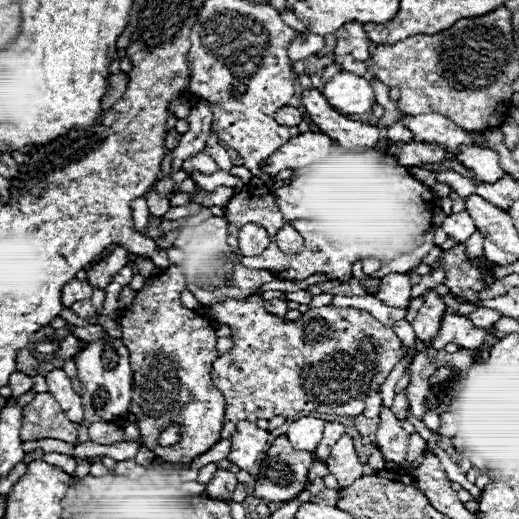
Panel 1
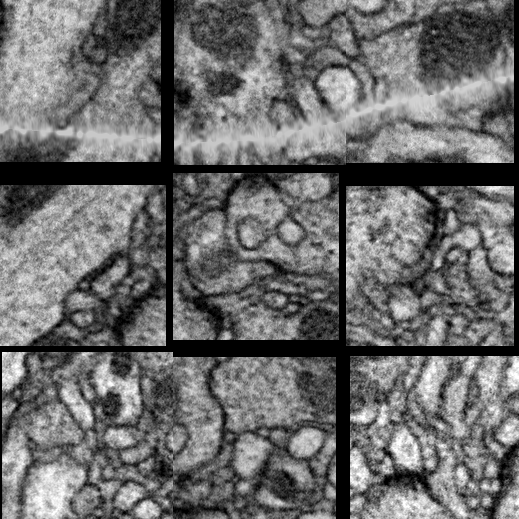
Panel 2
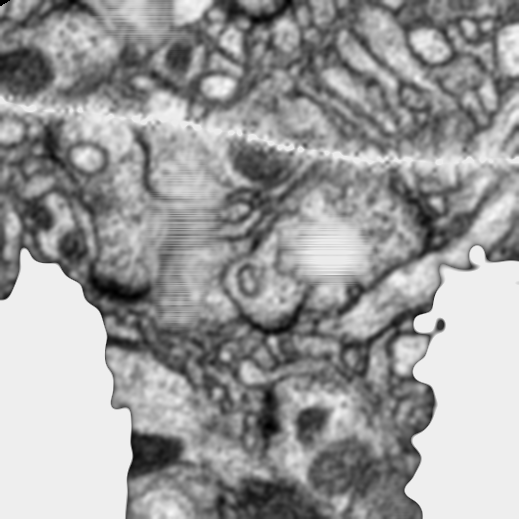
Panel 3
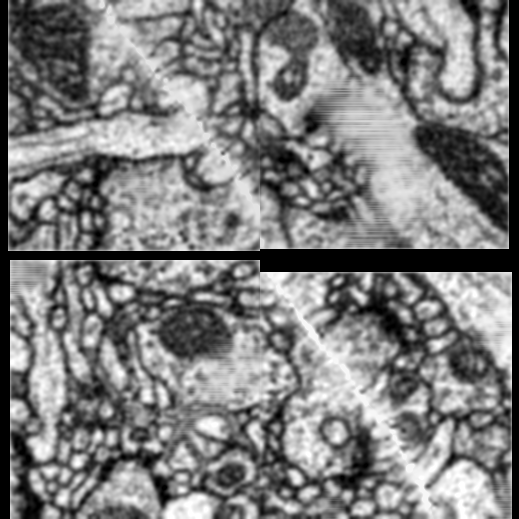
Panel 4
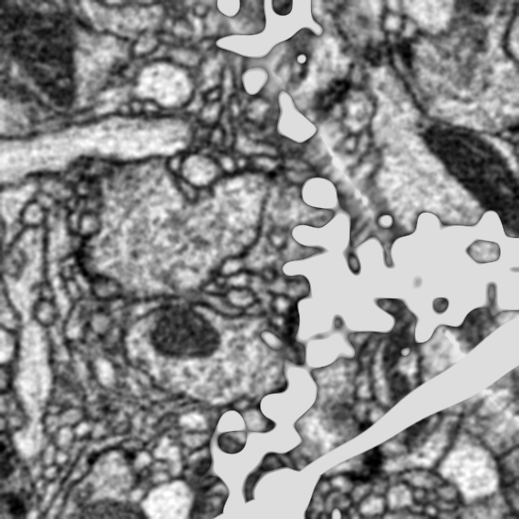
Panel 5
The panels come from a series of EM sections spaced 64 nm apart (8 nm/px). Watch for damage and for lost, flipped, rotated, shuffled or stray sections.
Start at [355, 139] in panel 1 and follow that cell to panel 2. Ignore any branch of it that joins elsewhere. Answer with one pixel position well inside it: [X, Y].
[305, 94]

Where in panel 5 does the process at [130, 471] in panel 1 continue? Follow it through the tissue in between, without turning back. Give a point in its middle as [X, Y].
[425, 482]

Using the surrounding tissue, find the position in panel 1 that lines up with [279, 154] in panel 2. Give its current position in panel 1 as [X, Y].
[270, 166]

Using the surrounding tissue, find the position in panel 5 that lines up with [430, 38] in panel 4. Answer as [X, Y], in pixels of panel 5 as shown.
[435, 37]

